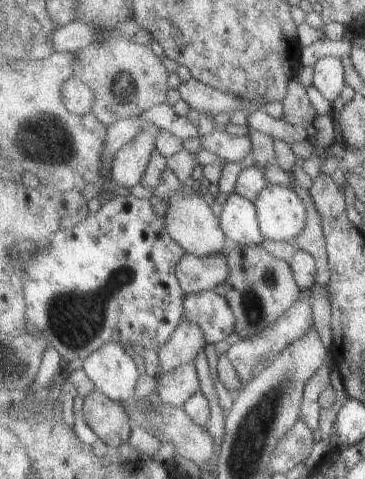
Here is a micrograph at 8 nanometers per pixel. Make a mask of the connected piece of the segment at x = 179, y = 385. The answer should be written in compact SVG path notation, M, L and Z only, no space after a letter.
M189 362L180 365L177 369L164 373L156 387L163 403L172 407L184 407L184 405L200 391L200 379L196 373L196 365Z

